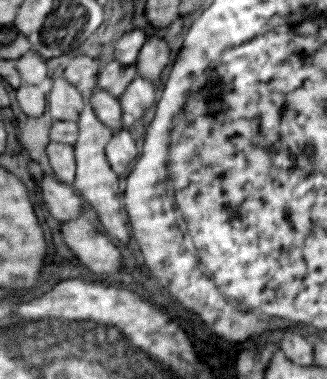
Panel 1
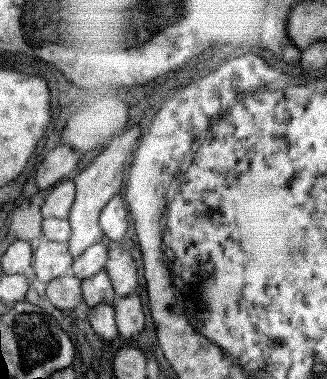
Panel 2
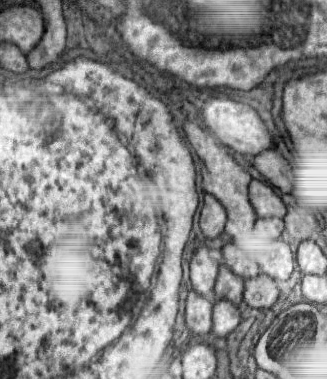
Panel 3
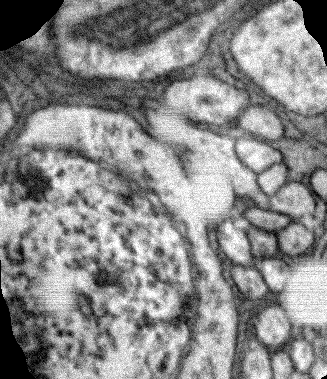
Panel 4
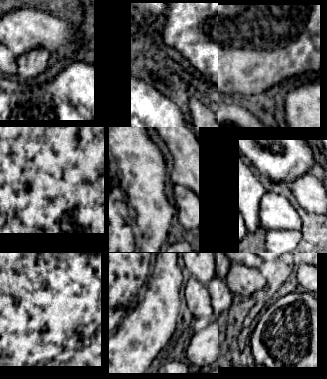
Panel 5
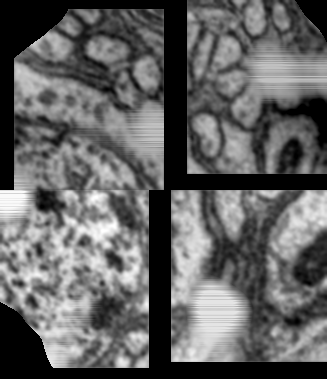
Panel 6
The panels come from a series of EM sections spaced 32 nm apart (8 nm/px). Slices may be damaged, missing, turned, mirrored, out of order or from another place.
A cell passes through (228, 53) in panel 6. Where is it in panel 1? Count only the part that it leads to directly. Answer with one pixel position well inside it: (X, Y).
(65, 104)

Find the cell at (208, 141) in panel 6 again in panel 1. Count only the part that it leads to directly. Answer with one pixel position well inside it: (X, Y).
(119, 150)

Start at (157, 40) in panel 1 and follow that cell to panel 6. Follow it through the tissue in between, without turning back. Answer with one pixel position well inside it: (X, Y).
(127, 92)

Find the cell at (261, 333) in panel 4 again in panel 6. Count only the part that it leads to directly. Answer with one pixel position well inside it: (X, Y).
(104, 48)

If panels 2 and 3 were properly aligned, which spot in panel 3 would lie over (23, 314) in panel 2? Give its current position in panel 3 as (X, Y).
(303, 314)

